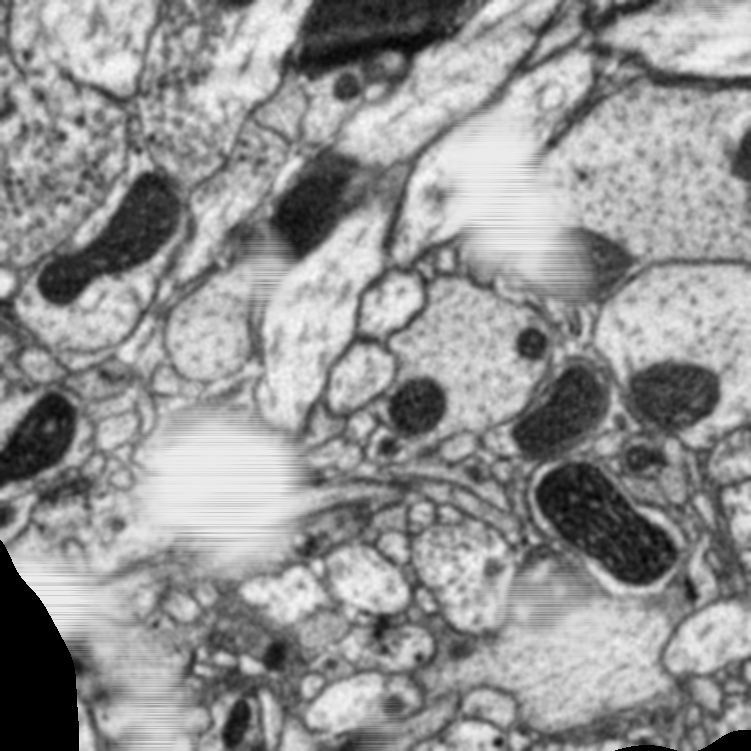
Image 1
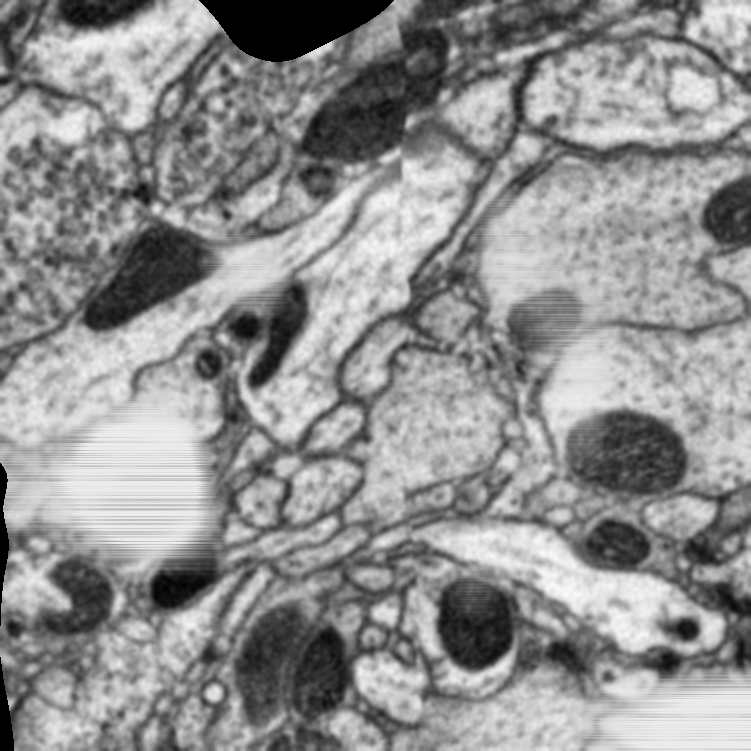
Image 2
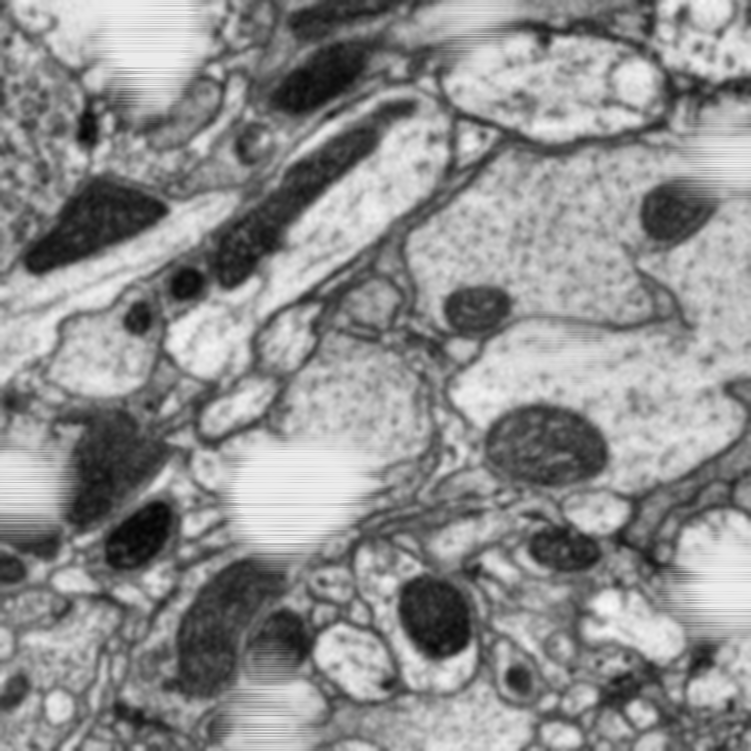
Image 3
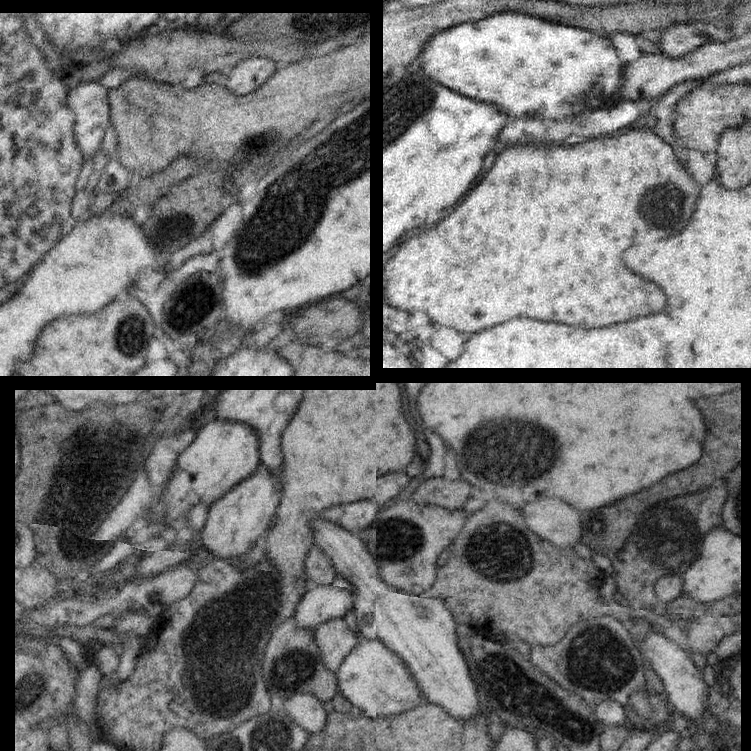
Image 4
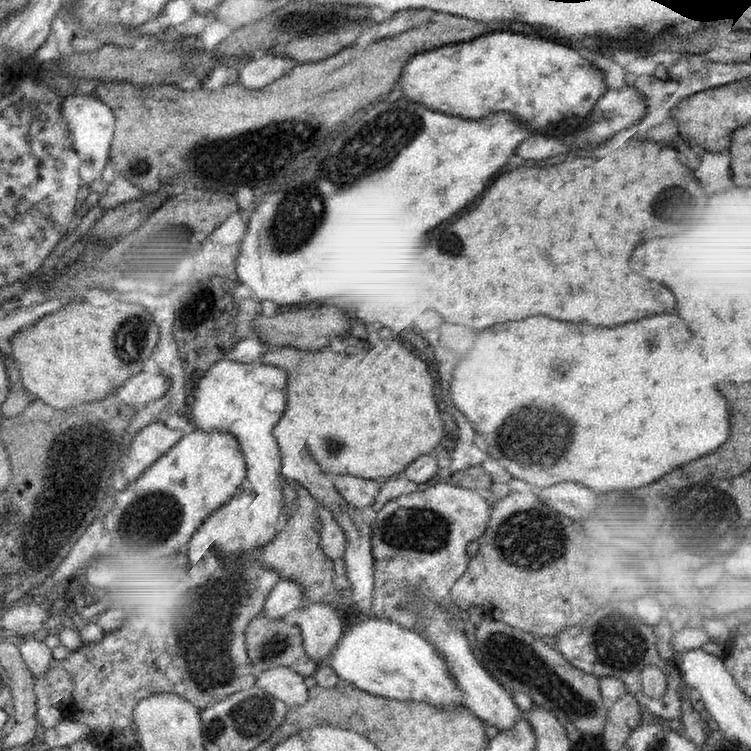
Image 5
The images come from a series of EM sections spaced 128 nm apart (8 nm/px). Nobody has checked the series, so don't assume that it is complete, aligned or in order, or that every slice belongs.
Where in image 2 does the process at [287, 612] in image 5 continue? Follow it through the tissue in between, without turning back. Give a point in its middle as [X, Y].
[387, 613]

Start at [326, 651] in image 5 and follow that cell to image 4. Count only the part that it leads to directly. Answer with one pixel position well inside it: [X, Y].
[336, 642]

